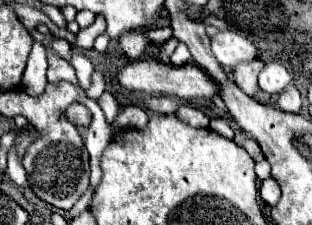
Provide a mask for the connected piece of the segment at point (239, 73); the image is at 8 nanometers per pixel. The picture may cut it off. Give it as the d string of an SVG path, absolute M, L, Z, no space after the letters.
M256 59L252 63L240 63L240 67L234 67L234 81L236 85L250 97L256 97L256 93L260 91L258 87L258 73L262 71L264 61Z

